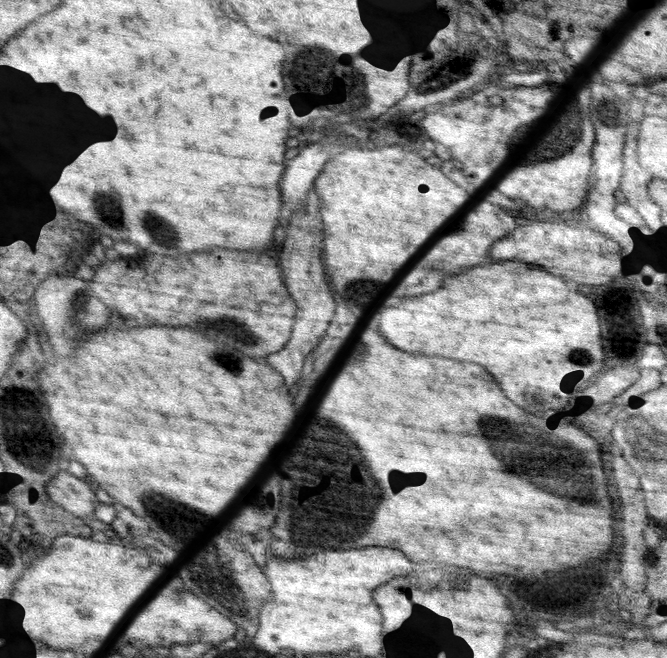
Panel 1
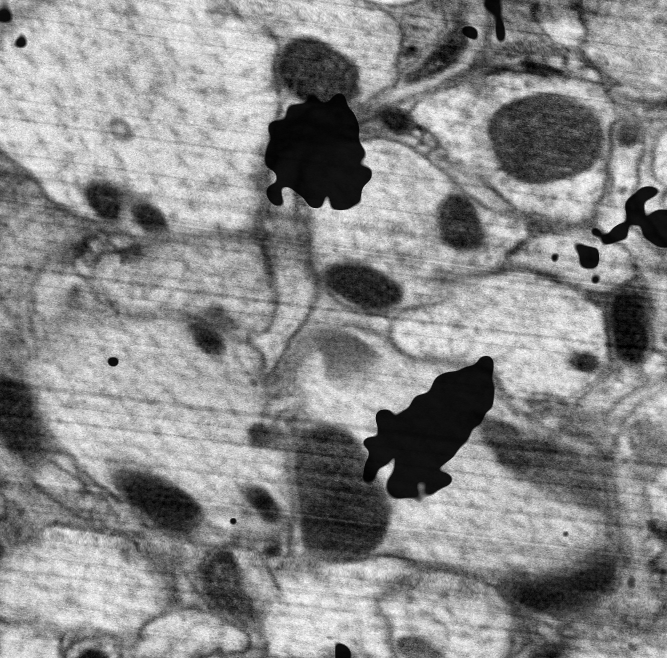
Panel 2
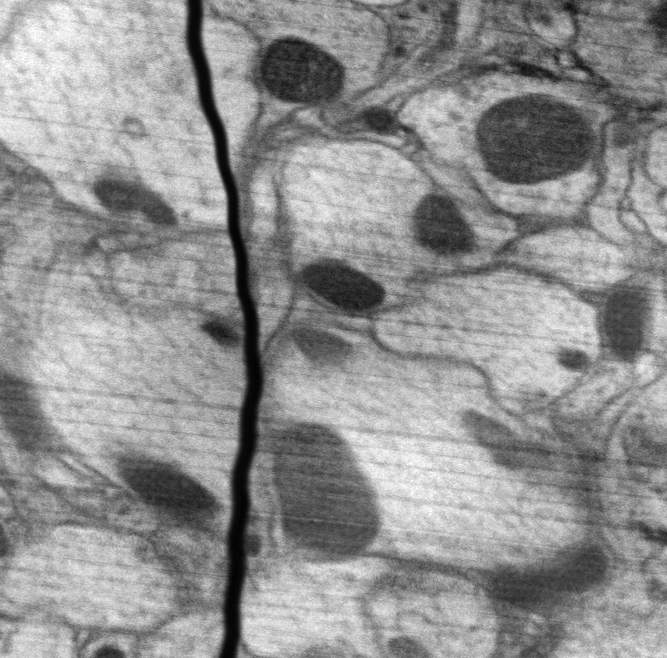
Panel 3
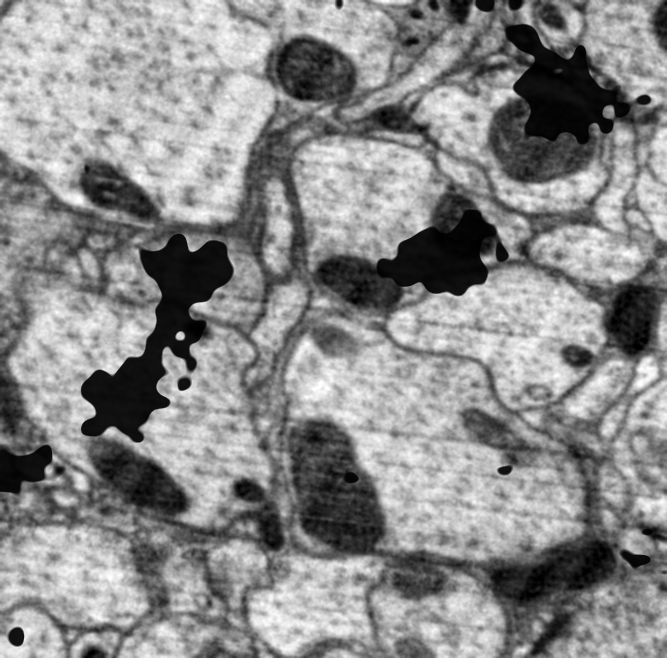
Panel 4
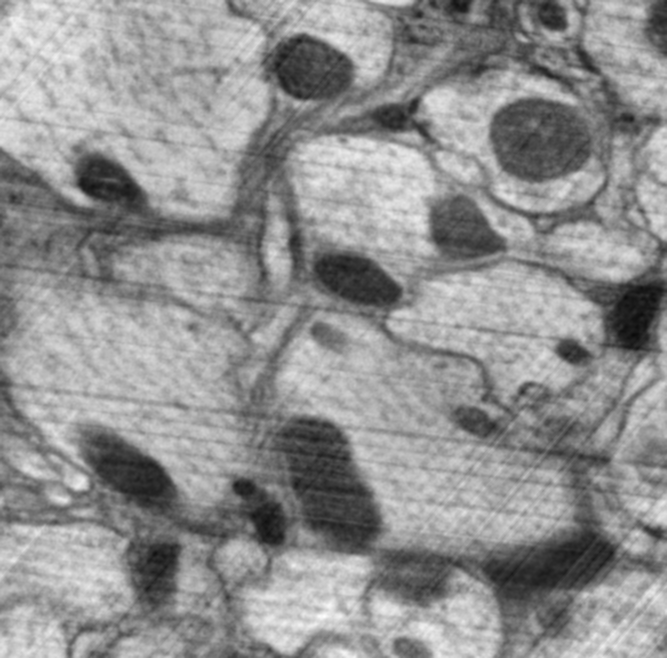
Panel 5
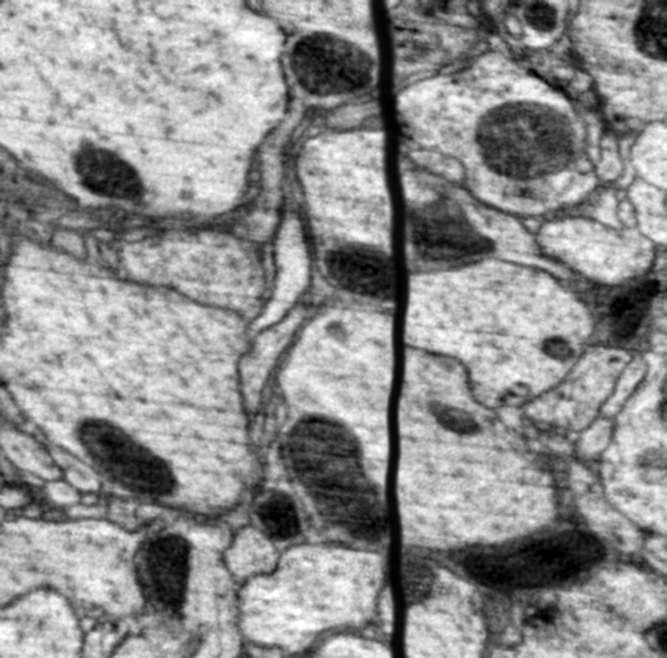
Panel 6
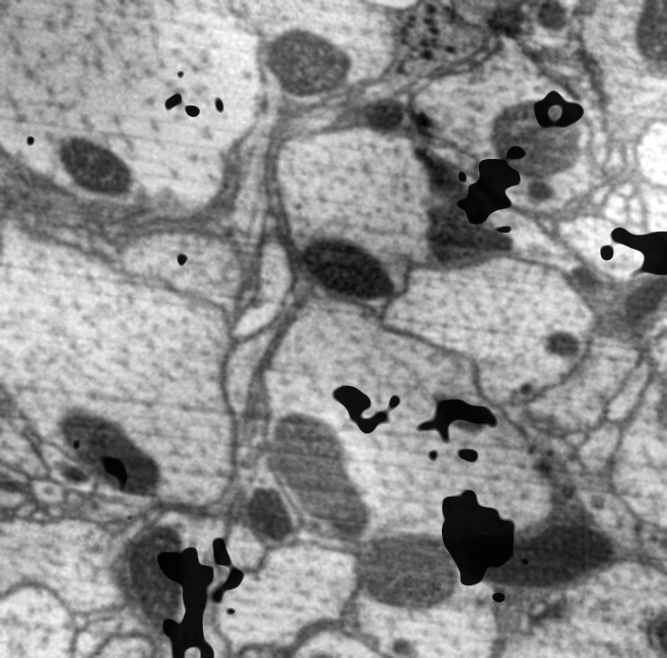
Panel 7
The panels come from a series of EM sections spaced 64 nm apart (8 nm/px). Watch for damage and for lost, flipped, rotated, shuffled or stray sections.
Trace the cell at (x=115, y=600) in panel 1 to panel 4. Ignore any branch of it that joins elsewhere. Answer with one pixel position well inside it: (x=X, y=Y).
(x=86, y=576)

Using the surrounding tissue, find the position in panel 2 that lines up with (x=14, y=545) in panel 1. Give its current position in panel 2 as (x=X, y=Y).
(x=5, y=537)

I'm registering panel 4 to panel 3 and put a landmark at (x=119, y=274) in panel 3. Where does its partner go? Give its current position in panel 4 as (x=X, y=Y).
(x=109, y=275)

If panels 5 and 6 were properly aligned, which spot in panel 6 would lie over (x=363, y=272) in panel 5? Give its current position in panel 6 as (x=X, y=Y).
(x=382, y=270)

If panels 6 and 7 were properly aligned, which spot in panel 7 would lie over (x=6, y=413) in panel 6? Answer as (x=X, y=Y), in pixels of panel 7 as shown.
(x=0, y=413)

